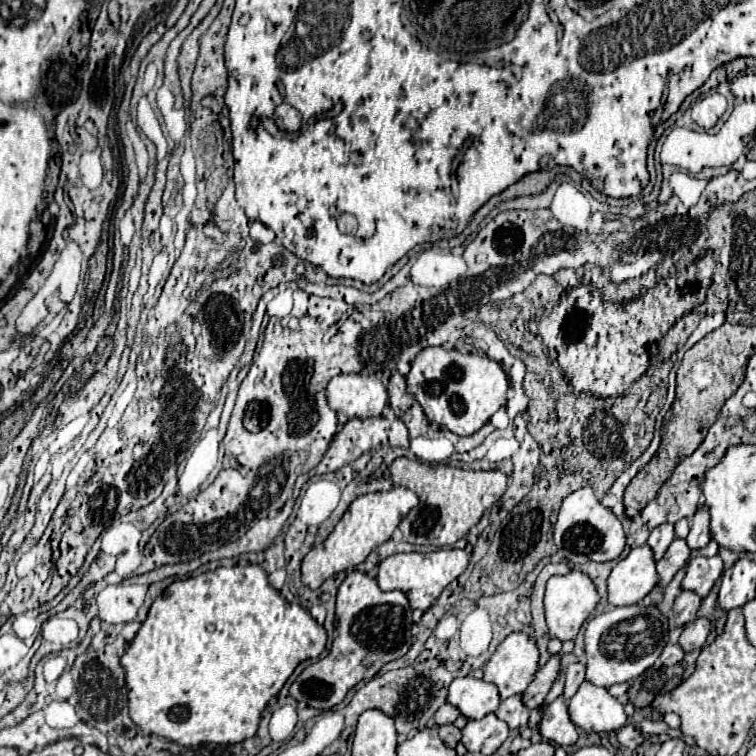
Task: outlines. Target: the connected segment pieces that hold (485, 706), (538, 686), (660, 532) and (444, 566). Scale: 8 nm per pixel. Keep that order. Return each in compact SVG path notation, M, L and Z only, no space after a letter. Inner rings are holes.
M465 676L453 680L453 684L449 686L447 702L455 706L461 716L473 722L495 712L501 700L493 684L485 684L483 680L477 680L473 676Z
M559 654L557 656L551 656L549 662L543 668L537 670L533 682L521 694L523 696L523 704L529 710L533 710L535 706L539 706L545 700L545 696L549 694L549 688L551 688L553 680L557 678L557 674L559 674Z
M661 524L651 532L651 536L647 540L647 546L653 550L653 560L655 562L661 560L661 556L665 556L665 552L667 552L669 544L673 542L673 538L675 538L675 534L673 534L671 524Z
M457 548L437 550L437 552L429 552L429 554L417 554L417 552L393 554L379 564L377 582L379 582L379 588L385 592L391 592L391 590L405 592L411 608L425 612L427 608L431 608L437 602L443 588L449 586L455 578L459 578L465 572L467 564L469 564L469 554L465 550L457 550Z

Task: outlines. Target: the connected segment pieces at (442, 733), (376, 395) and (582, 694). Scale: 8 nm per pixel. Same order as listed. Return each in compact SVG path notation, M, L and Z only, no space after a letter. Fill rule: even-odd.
M445 724L439 728L439 738L445 742L445 746L455 748L461 740L461 730L457 730L453 724Z
M363 370L359 374L343 374L335 376L329 386L327 386L327 400L329 406L338 414L345 414L349 419L357 416L357 418L371 418L371 416L381 416L383 408L389 402L387 396L387 388L383 386L383 382L377 375L364 375Z
M583 682L577 694L569 700L571 722L585 732L611 732L627 724L623 704L605 688Z

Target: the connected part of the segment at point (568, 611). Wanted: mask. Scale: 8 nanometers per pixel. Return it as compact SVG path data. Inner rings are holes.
M569 572L565 576L551 576L547 580L547 592L545 592L545 618L547 618L547 626L549 626L549 636L559 638L561 642L573 640L577 636L581 624L595 610L597 602L599 602L597 590L587 574Z

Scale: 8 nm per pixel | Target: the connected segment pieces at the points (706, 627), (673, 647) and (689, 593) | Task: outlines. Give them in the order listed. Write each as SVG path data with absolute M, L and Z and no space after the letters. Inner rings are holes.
M697 618L693 624L687 624L679 636L679 646L685 650L685 652L693 652L693 650L699 650L707 636L709 636L709 630L711 630L711 622L707 618Z
M669 644L669 646L663 650L663 654L661 654L663 666L675 666L675 664L683 662L683 658L685 658L685 652L683 652L677 644Z
M683 590L673 606L673 616L677 626L685 626L697 618L697 610L701 606L701 598L693 590Z

